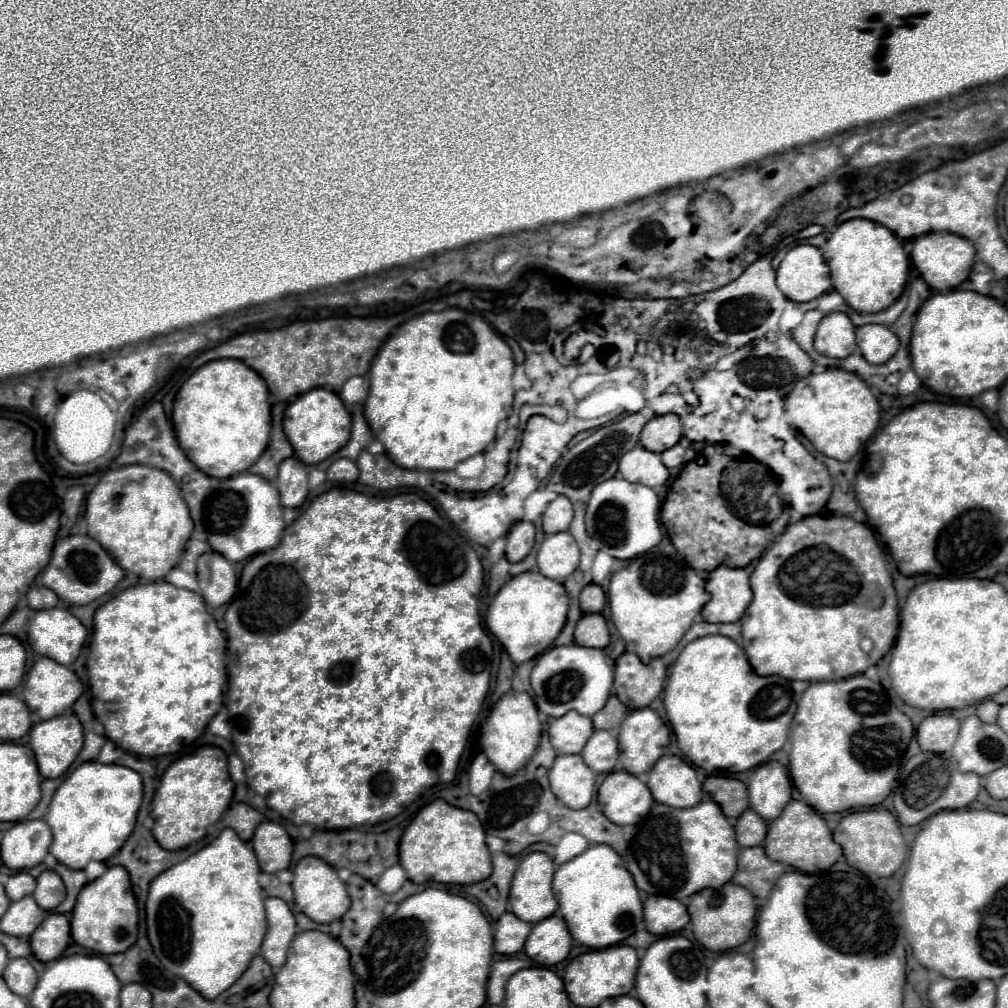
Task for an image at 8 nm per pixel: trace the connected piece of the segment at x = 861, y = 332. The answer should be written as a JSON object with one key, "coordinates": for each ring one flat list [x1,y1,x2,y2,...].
{"coordinates":[[861,325,857,327,857,345,859,353,869,361,869,363,885,363,893,353,899,349,899,339,897,335,887,327,887,325]]}

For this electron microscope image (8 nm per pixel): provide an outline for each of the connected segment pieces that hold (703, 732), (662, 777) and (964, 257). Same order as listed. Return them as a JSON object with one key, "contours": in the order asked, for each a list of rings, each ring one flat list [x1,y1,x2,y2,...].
{"contours":[[[709,635,691,641,671,667,671,675,662,693,666,723,676,737,683,757,709,773,717,770,732,775,767,761,785,745,789,725,795,715,789,681,779,675,757,675,749,665,743,647,739,647,733,639,721,635]],[[661,757,649,771,647,785,653,799,671,807,693,807,703,799,695,769,681,757]],[[927,233,925,237,917,237,913,241,911,261,925,279,925,283,935,291,947,291,959,287,971,273,975,259,975,249,971,241,965,241,961,235,953,233]]]}

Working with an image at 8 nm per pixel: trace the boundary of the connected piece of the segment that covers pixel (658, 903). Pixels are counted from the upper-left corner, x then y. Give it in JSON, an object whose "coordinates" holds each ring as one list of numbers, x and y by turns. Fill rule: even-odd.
{"coordinates":[[649,895,645,899,645,923,655,935,671,935,689,923,689,913,687,907,673,897]]}

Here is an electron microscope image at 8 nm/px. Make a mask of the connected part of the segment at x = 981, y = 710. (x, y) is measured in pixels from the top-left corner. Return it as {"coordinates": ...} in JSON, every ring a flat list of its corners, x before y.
{"coordinates":[[985,699,977,705,977,717,981,717,981,721,997,721,997,713,999,713,999,705,993,699]]}

